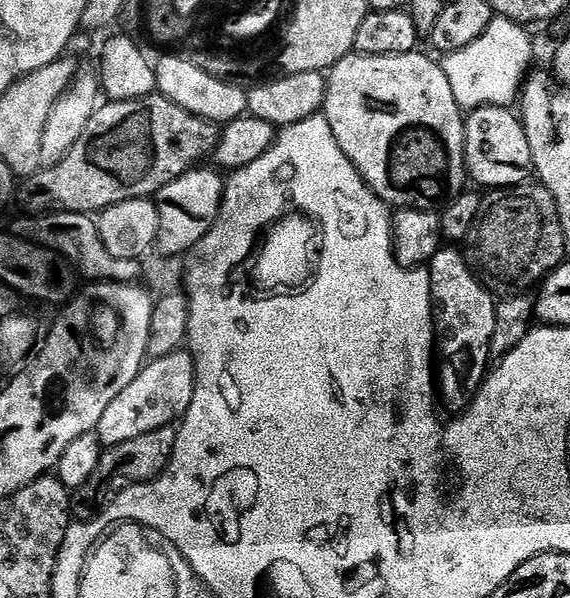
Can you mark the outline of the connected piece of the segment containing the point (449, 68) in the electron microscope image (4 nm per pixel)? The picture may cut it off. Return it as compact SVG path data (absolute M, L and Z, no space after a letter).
M497 16L471 46L463 46L463 50L444 57L447 82L451 82L455 102L459 102L461 109L472 110L488 104L508 108L518 99L533 60L533 40L525 32L528 32L526 25Z

